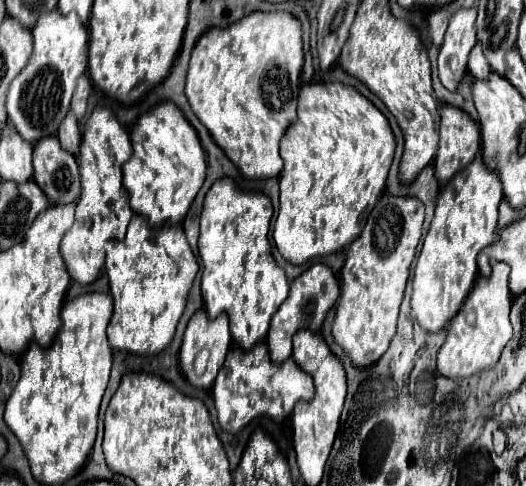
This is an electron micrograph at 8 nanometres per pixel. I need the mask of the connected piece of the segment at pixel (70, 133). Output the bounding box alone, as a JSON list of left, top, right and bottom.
[57,112,81,154]

